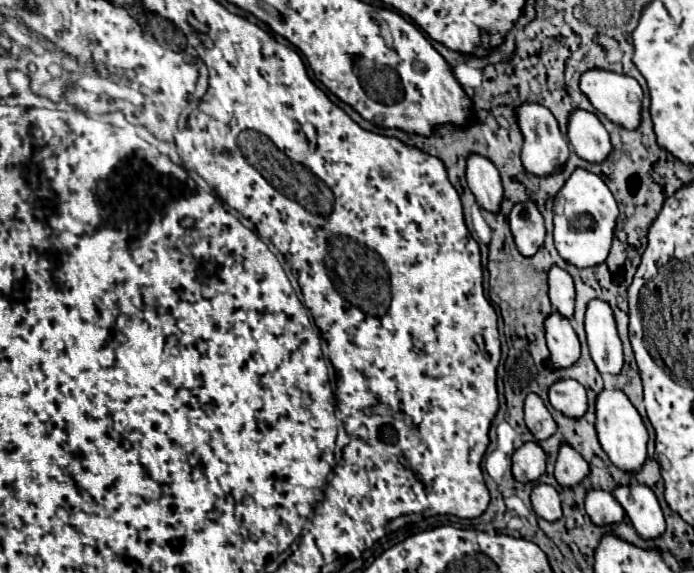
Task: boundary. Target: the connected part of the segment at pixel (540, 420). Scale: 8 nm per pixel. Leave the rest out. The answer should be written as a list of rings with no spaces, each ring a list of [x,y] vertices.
[[[530,393],[526,397],[526,405],[524,405],[524,415],[526,415],[526,427],[530,429],[530,433],[538,439],[538,441],[544,441],[548,437],[552,437],[558,429],[556,421],[552,419],[550,411],[546,409],[544,401],[536,395],[536,393]]]

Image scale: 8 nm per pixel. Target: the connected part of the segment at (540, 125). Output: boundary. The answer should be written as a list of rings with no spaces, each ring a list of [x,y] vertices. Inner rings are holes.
[[[524,103],[524,105],[520,105],[520,109],[516,113],[518,113],[518,125],[524,135],[524,149],[522,149],[524,169],[536,177],[550,177],[550,175],[558,173],[564,167],[564,163],[568,161],[570,147],[568,147],[566,137],[560,133],[560,127],[558,127],[558,121],[554,119],[554,115],[538,103]]]

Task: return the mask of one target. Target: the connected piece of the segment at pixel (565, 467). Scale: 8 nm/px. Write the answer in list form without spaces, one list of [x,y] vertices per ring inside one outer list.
[[[562,445],[558,459],[556,459],[556,469],[554,469],[556,481],[562,487],[576,487],[588,475],[590,475],[590,467],[584,461],[584,457],[580,453],[576,453],[570,445]]]

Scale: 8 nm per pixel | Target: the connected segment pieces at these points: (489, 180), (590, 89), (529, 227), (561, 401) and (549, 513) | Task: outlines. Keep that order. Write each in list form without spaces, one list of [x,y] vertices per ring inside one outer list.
[[[476,155],[468,157],[466,179],[468,179],[470,191],[476,197],[476,203],[490,213],[498,213],[504,191],[494,163],[488,161],[486,157],[476,157]]]
[[[590,69],[580,77],[580,89],[586,93],[586,97],[590,99],[590,103],[602,113],[606,115],[612,123],[624,127],[624,129],[638,129],[640,127],[640,111],[642,111],[642,87],[638,85],[636,79],[628,77],[628,75],[620,75],[620,73],[608,73],[604,69]]]
[[[534,201],[516,203],[510,213],[510,227],[514,233],[514,241],[518,251],[524,257],[532,257],[544,245],[544,219],[536,209]]]
[[[572,379],[558,381],[550,387],[550,403],[556,411],[570,419],[580,419],[588,411],[586,389]]]
[[[538,483],[532,489],[532,509],[538,517],[546,521],[558,521],[562,517],[562,507],[560,507],[560,495],[554,487]]]

